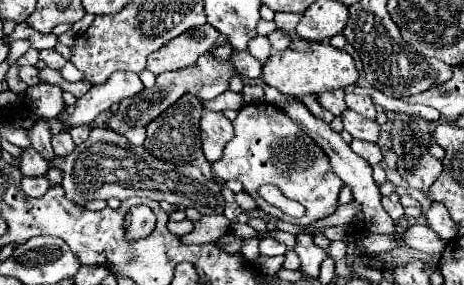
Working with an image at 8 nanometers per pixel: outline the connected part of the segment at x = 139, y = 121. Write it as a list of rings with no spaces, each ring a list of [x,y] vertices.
[[[207,52],[207,54],[201,56],[201,60],[195,66],[187,66],[187,68],[181,68],[181,70],[175,70],[175,72],[159,74],[153,88],[145,88],[143,92],[139,92],[133,98],[125,98],[119,106],[119,112],[109,118],[107,126],[111,126],[115,132],[121,132],[121,134],[125,130],[129,130],[131,126],[147,126],[151,120],[155,120],[161,112],[165,112],[169,106],[173,106],[187,92],[195,94],[201,102],[213,100],[219,94],[223,94],[225,90],[229,90],[229,78],[235,76],[235,74],[239,74],[239,72],[233,66],[231,56],[227,60],[217,60],[215,56],[211,56]]]

